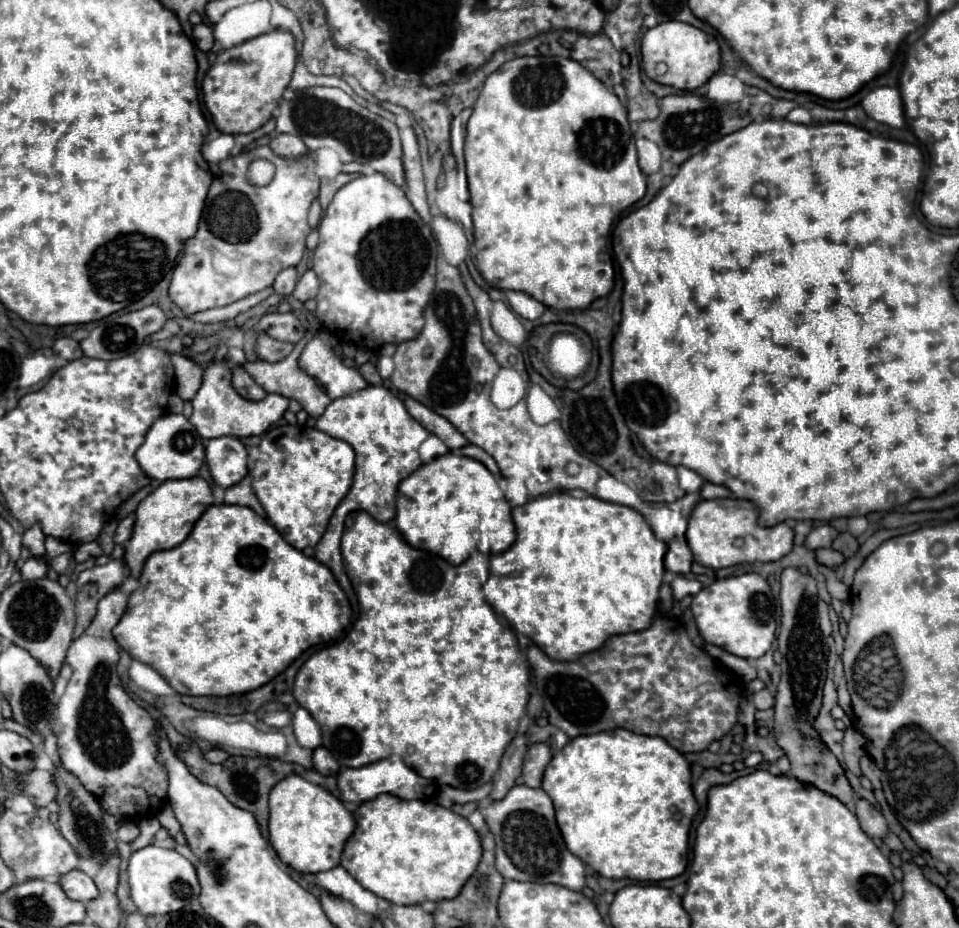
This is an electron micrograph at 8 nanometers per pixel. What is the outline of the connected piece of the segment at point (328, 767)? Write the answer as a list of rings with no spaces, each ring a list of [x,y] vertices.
[[[316,747],[316,749],[314,749],[312,763],[314,763],[314,769],[316,769],[320,775],[338,775],[338,771],[340,771],[340,763],[338,763],[338,761],[332,757],[332,753],[328,753],[328,749],[324,749],[324,747]]]

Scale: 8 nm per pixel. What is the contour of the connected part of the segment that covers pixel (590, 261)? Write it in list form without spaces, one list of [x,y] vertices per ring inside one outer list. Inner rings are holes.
[[[516,57],[506,61],[496,69],[484,83],[478,101],[472,107],[472,115],[466,125],[464,157],[470,203],[472,203],[472,221],[474,221],[474,239],[478,247],[476,267],[482,277],[498,289],[514,289],[532,295],[540,303],[552,309],[586,309],[594,299],[606,297],[614,285],[614,267],[608,247],[608,235],[612,221],[630,205],[640,201],[646,193],[646,175],[640,171],[635,135],[632,137],[630,123],[622,101],[606,89],[606,85],[596,79],[588,69],[584,69],[574,59],[564,57]]]

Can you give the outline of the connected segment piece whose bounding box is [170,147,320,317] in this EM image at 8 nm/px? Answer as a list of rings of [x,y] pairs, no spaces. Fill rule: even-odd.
[[[256,147],[250,151],[242,151],[236,157],[228,157],[220,163],[220,173],[214,177],[214,183],[210,187],[206,207],[200,219],[198,233],[184,243],[182,259],[178,261],[172,283],[170,283],[170,299],[182,309],[186,317],[206,311],[212,307],[224,307],[238,299],[244,299],[246,295],[258,293],[274,283],[274,277],[278,271],[286,267],[298,265],[306,251],[306,233],[310,231],[306,217],[310,203],[318,197],[318,185],[320,179],[314,173],[314,161],[310,155],[304,155],[296,161],[286,157],[276,157],[270,147]],[[254,159],[268,159],[276,165],[276,175],[270,185],[266,187],[254,187],[246,181],[244,173],[250,161]]]

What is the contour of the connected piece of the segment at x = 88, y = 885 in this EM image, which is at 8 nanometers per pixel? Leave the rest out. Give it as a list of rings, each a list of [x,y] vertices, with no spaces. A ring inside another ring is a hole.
[[[70,871],[70,873],[62,875],[60,885],[70,899],[76,899],[82,903],[98,897],[98,889],[96,889],[94,879],[82,871]]]

